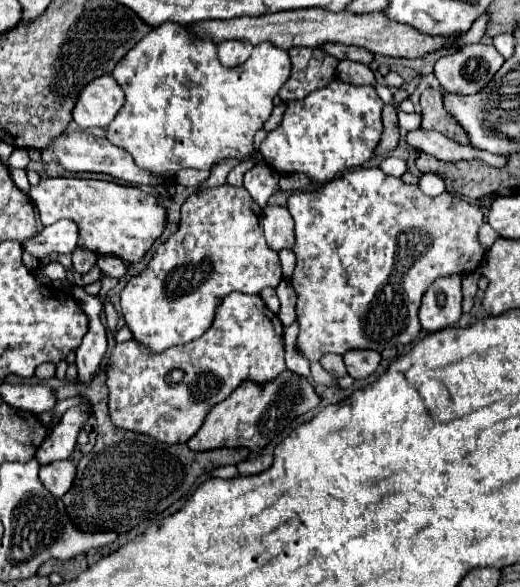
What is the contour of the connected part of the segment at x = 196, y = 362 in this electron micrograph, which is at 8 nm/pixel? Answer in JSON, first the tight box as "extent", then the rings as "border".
{"extent":[108,293,286,443],"border":[[[230,293],[222,299],[212,327],[198,339],[182,345],[168,347],[162,353],[148,353],[136,339],[118,343],[108,361],[108,389],[110,389],[110,419],[118,429],[138,431],[152,435],[162,443],[186,443],[196,435],[208,411],[224,401],[242,381],[250,379],[264,383],[274,379],[286,369],[284,365],[284,345],[282,345],[282,323],[264,305],[258,295]]]}

